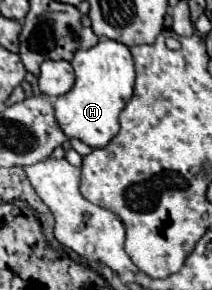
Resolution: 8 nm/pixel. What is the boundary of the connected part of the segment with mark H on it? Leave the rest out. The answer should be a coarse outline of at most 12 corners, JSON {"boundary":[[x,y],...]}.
{"boundary":[[116,40],[78,50],[76,82],[54,102],[60,130],[104,148],[134,90]]}

